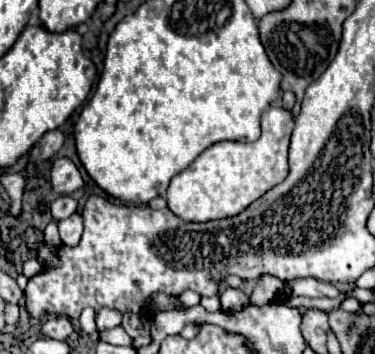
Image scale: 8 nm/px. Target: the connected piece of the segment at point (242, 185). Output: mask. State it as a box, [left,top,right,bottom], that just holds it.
[167,106,293,222]

